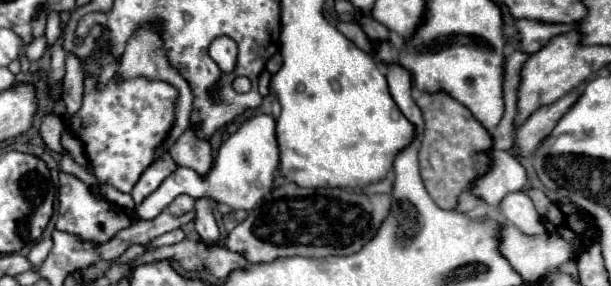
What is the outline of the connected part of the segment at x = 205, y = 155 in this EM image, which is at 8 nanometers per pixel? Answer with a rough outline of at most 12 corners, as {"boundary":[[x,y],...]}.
{"boundary":[[188,126],[172,144],[174,162],[206,174],[212,144]]}

